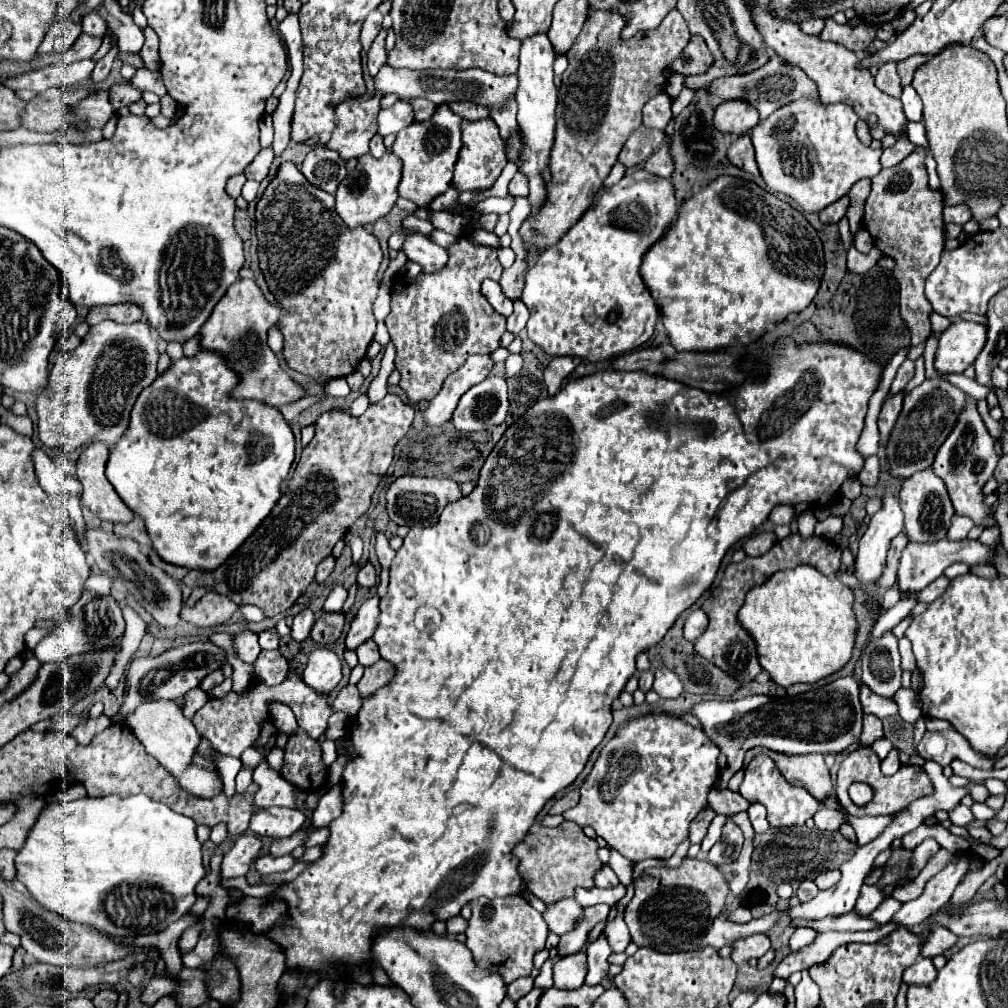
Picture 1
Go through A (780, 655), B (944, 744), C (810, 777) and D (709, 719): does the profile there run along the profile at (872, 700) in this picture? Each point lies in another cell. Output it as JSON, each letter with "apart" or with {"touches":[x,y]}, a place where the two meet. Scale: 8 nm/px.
{"A":"apart","B":"apart","C":"apart","D":{"touches":[860,700]}}

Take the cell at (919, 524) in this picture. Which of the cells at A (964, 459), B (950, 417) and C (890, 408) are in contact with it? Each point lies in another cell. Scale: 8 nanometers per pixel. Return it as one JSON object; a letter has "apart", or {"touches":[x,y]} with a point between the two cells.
{"A":{"touches":[946,489]},"B":{"touches":[917,472]},"C":"apart"}

